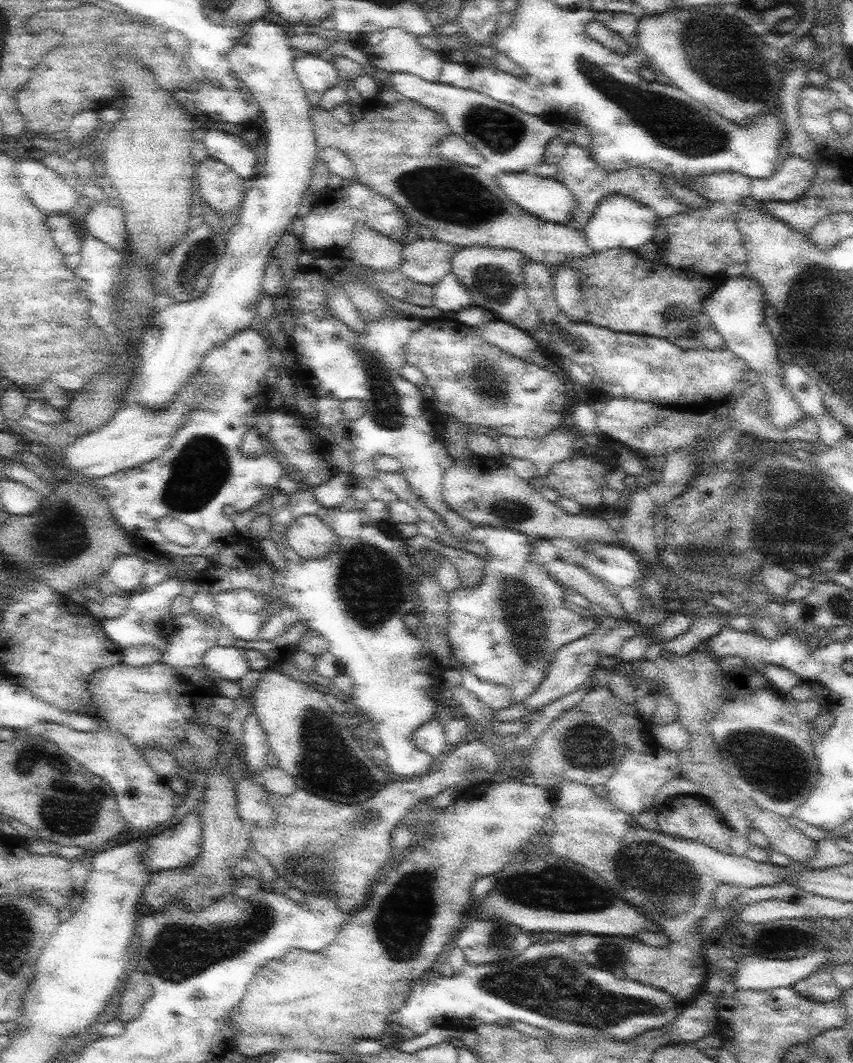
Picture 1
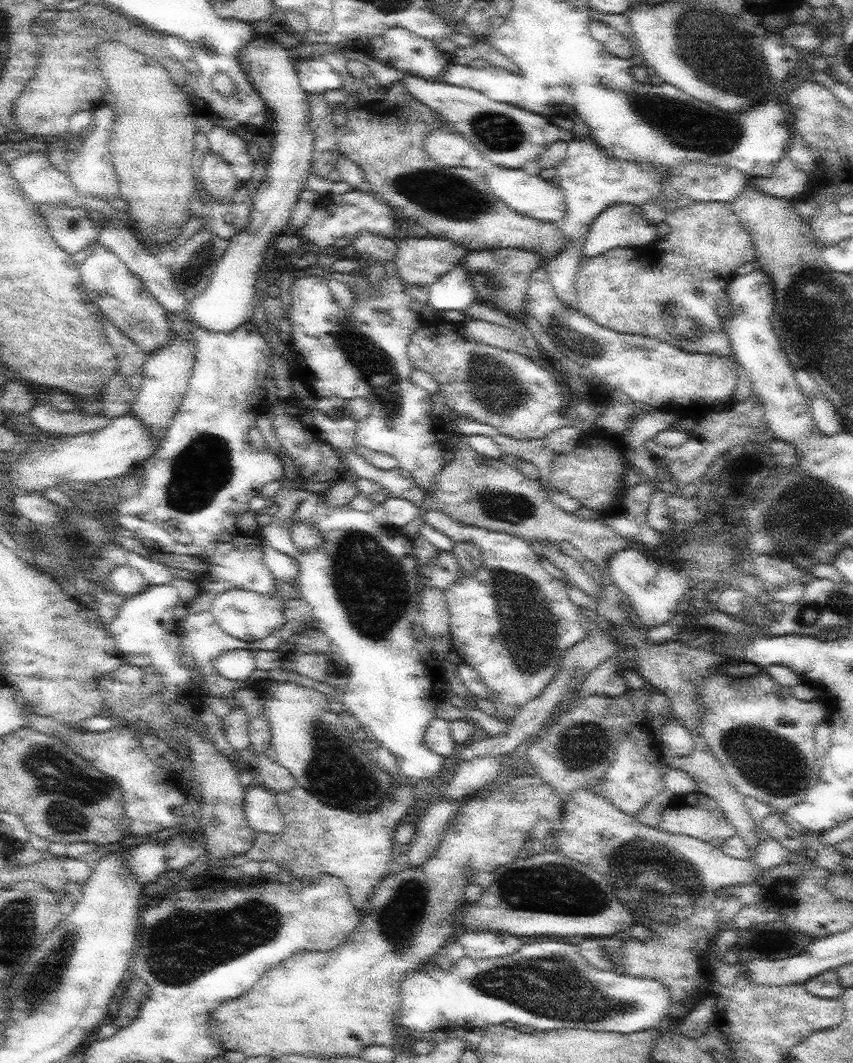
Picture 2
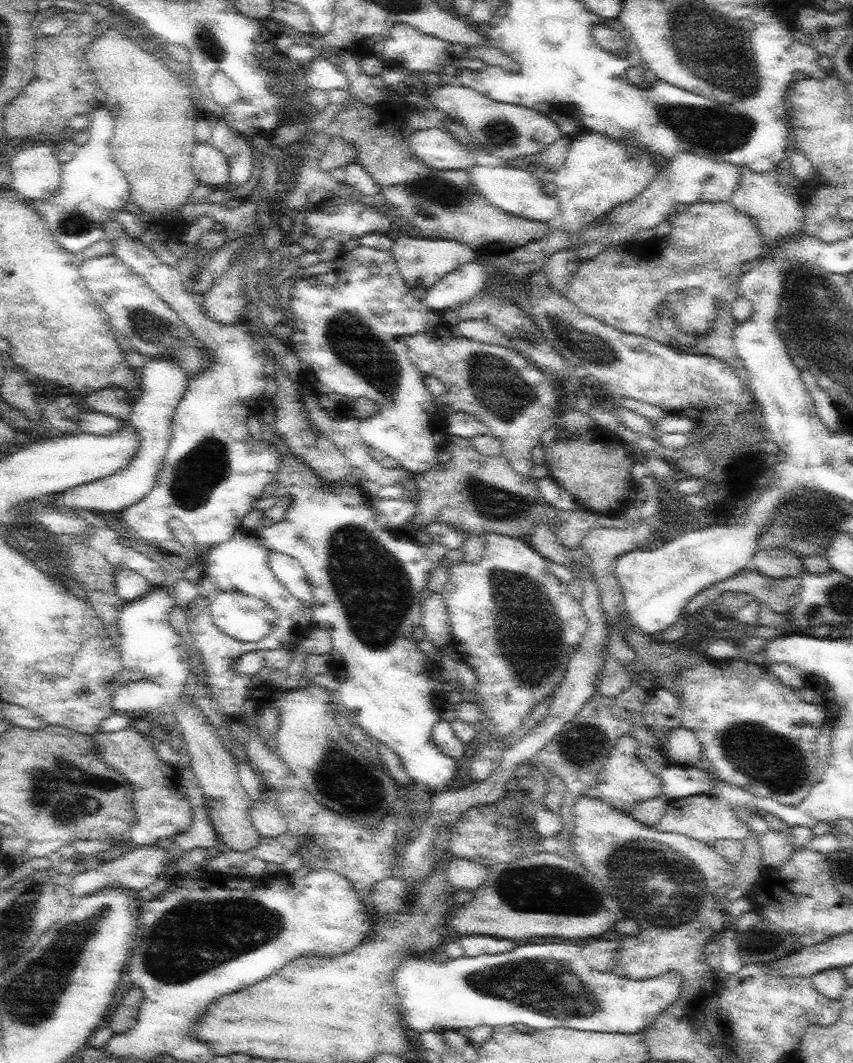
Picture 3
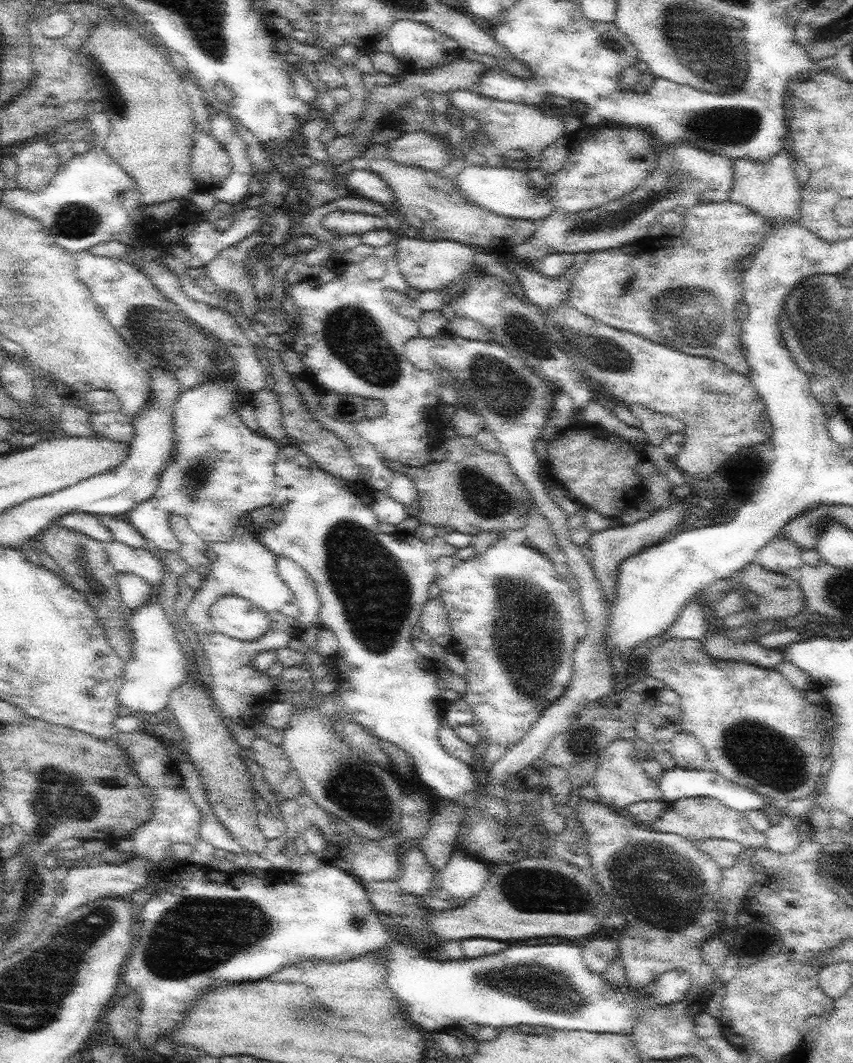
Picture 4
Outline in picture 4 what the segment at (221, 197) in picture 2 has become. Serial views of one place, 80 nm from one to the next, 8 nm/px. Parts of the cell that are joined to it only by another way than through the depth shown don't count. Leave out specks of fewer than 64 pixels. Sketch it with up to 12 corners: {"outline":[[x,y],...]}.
{"outline":[[195,127],[190,169],[197,190],[217,189],[232,172],[213,133]]}

